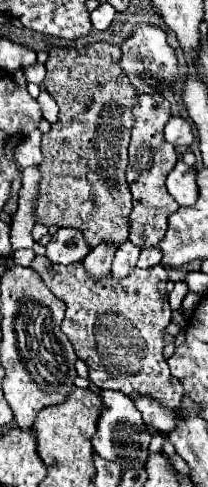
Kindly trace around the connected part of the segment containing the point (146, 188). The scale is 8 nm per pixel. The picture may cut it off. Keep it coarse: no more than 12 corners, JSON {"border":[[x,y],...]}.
{"border":[[162,95],[134,101],[126,179],[130,241],[154,247],[178,203],[166,191],[176,147]]}

